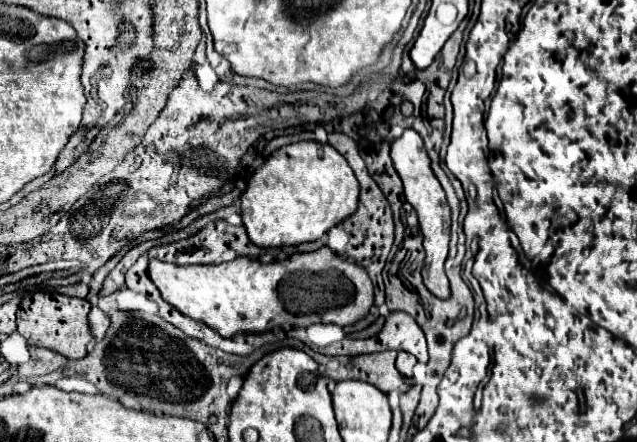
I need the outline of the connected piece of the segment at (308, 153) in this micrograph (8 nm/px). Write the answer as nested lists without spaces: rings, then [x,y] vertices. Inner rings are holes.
[[[300,141],[276,149],[264,165],[260,165],[246,181],[246,191],[242,193],[242,221],[248,237],[260,247],[284,247],[298,245],[304,241],[320,239],[330,227],[338,225],[350,217],[358,207],[358,181],[348,161],[328,143]]]

